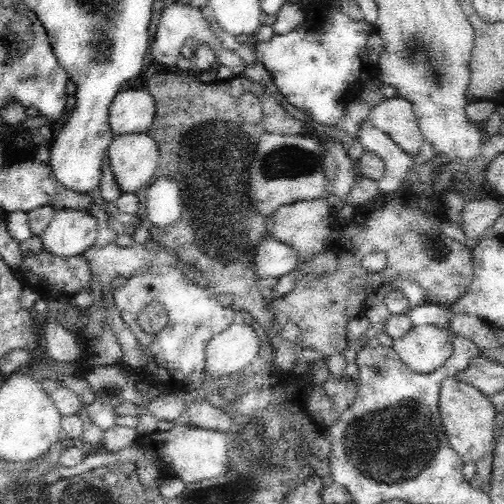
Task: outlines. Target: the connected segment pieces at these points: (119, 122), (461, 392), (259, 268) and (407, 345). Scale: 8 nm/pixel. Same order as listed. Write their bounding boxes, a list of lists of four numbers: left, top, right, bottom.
[[109,89,156,136],[438,376,497,465],[253,236,297,279],[393,325,453,373]]

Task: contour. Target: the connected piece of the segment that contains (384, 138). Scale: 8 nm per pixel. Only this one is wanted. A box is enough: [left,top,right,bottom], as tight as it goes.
[357,119,413,193]

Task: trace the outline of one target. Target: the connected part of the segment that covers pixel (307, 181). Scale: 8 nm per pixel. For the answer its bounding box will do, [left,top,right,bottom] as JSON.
[250,132,328,218]

